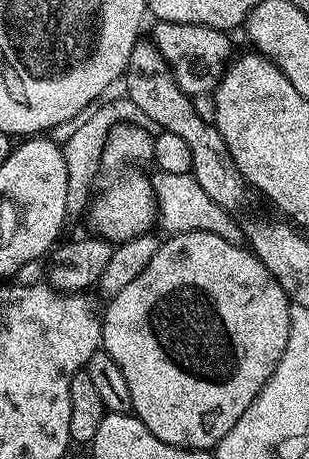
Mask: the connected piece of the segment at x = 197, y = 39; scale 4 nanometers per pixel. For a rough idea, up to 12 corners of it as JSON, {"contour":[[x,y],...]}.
{"contour":[[156,21],[149,41],[192,96],[212,93],[230,37]]}

